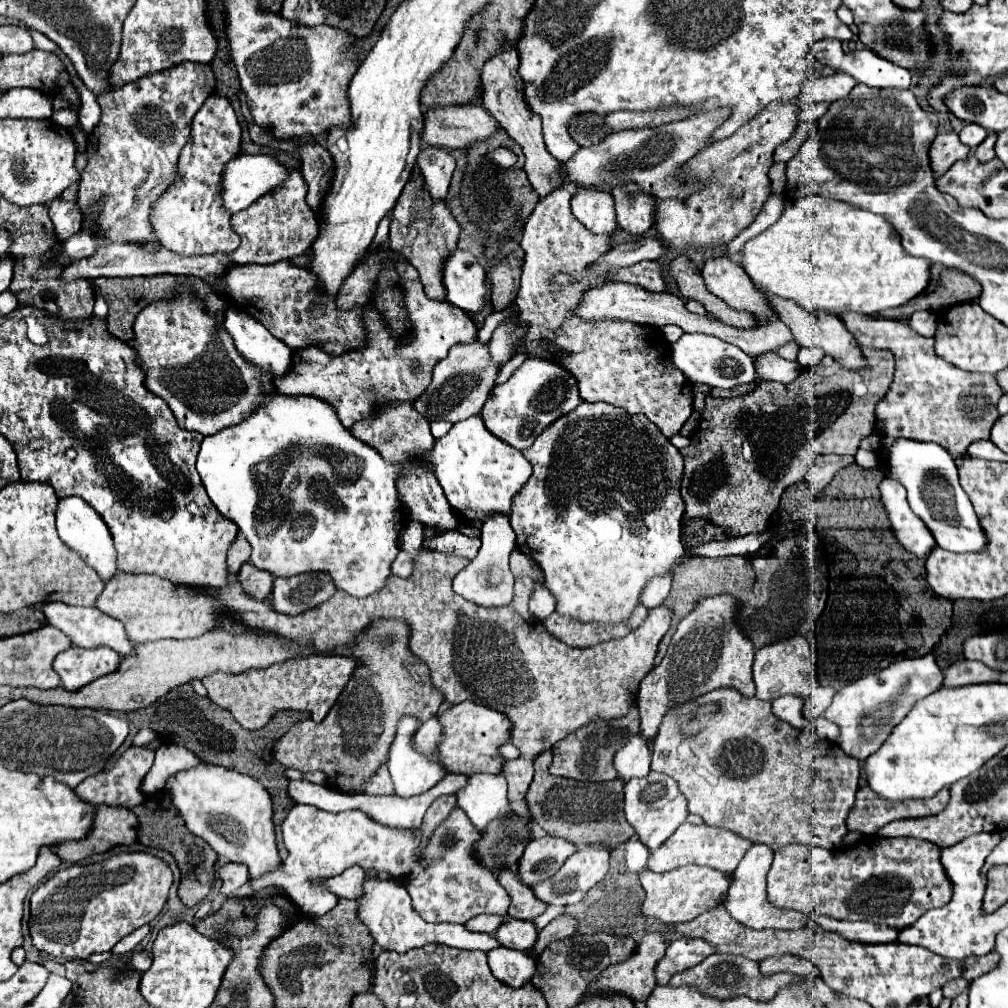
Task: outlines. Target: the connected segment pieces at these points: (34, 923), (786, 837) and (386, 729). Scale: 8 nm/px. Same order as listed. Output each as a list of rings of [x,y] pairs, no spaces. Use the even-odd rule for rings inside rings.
[[[120,853],[92,865],[72,865],[58,871],[42,883],[30,897],[30,937],[32,945],[48,955],[62,959],[88,959],[94,953],[112,951],[112,947],[138,927],[156,919],[166,903],[172,885],[170,867],[148,853]]]
[[[718,687],[694,701],[676,705],[666,711],[656,741],[652,743],[652,753],[650,769],[676,779],[680,791],[688,799],[688,811],[700,815],[708,825],[726,827],[744,839],[768,845],[774,851],[784,845],[836,849],[848,833],[846,817],[854,805],[862,765],[834,743],[820,743],[816,735],[808,735],[808,731],[794,729],[780,721],[770,709],[770,701],[744,697],[736,689]],[[708,703],[716,703],[718,711],[704,715],[704,705]],[[690,723],[696,725],[692,735]]]
[[[382,617],[362,629],[356,635],[356,643],[336,647],[336,655],[354,657],[360,665],[354,669],[324,721],[312,723],[312,719],[306,719],[296,723],[276,743],[274,757],[290,769],[324,771],[328,777],[326,785],[340,793],[358,789],[362,781],[372,777],[372,773],[388,761],[386,755],[396,731],[396,721],[400,721],[404,713],[412,713],[424,723],[436,717],[444,701],[442,693],[432,685],[430,669],[410,651],[408,641],[410,627],[404,619]]]

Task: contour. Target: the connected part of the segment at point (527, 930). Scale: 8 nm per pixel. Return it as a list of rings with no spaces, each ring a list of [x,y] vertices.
[[[506,919],[504,925],[500,925],[500,929],[496,931],[496,939],[508,949],[526,951],[526,949],[534,947],[534,943],[538,939],[538,929],[532,921]]]

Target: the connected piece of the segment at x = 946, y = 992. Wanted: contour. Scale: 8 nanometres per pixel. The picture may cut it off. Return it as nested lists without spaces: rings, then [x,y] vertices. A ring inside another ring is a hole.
[[[958,978],[948,981],[944,985],[944,987],[942,987],[943,996],[950,999],[954,999],[961,992],[963,992],[967,986],[968,986],[968,981],[966,981],[964,978]]]

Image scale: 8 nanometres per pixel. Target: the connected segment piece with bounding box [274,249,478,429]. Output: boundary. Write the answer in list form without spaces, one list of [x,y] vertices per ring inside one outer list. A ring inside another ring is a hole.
[[[390,249],[372,253],[362,265],[356,265],[356,269],[346,279],[348,281],[344,281],[340,293],[336,295],[336,305],[338,309],[354,309],[354,307],[362,309],[368,345],[358,351],[348,351],[340,357],[332,357],[322,349],[318,349],[316,345],[294,351],[292,369],[284,377],[274,379],[274,385],[280,395],[290,395],[290,397],[310,395],[326,401],[330,407],[336,409],[340,423],[348,429],[356,421],[364,419],[366,415],[372,415],[378,403],[396,401],[396,399],[414,401],[428,387],[434,365],[446,357],[448,349],[456,343],[472,341],[478,329],[462,309],[456,309],[456,305],[428,299],[424,287],[420,287],[416,271],[398,253],[392,253]],[[386,259],[390,259],[396,265],[396,271],[400,273],[400,281],[406,289],[404,303],[412,321],[412,333],[408,335],[408,345],[400,345],[396,341],[392,329],[388,329],[384,317],[380,315],[380,311],[372,307],[370,301],[376,285],[376,277],[382,269],[382,261]]]

